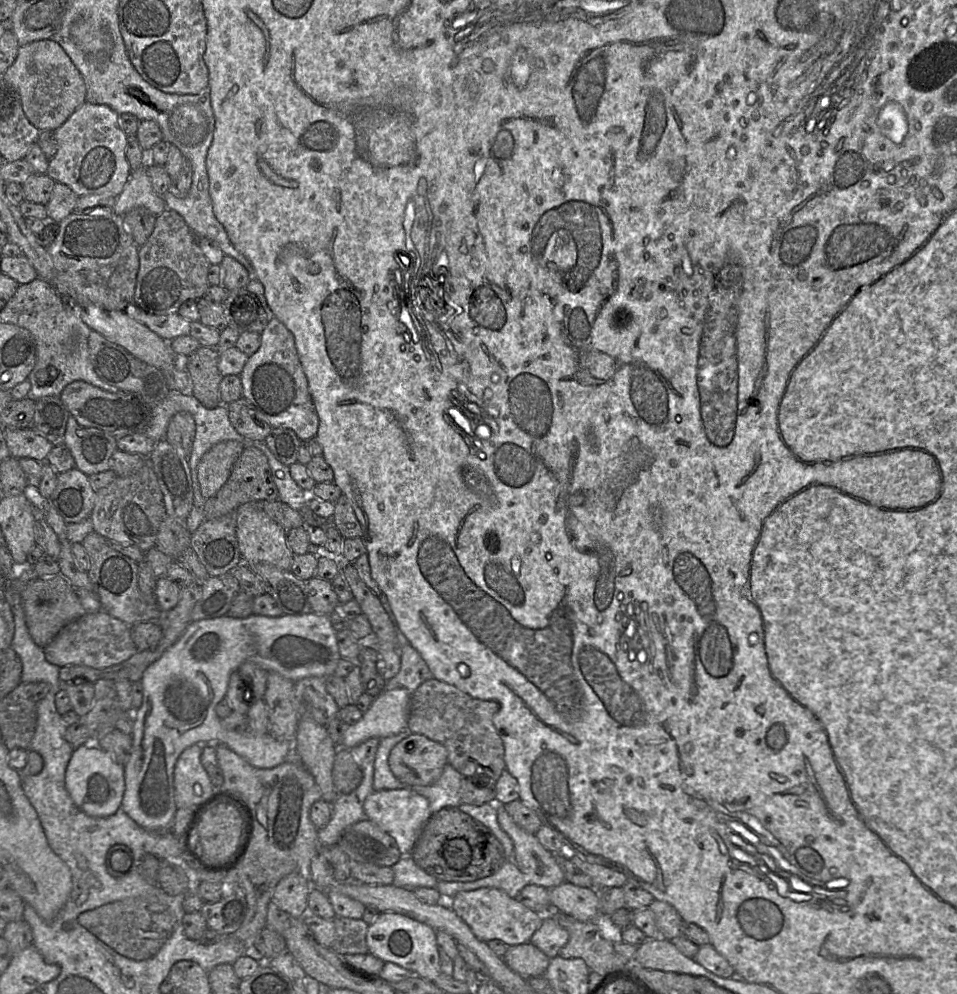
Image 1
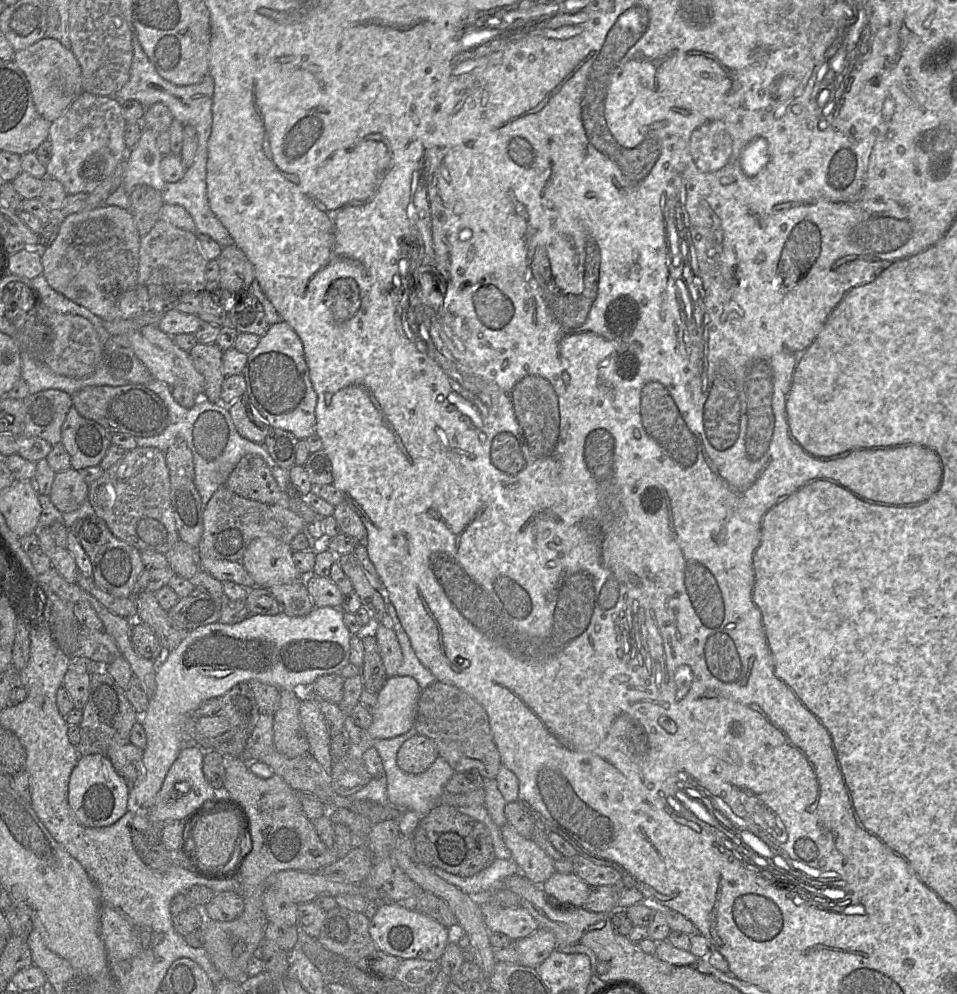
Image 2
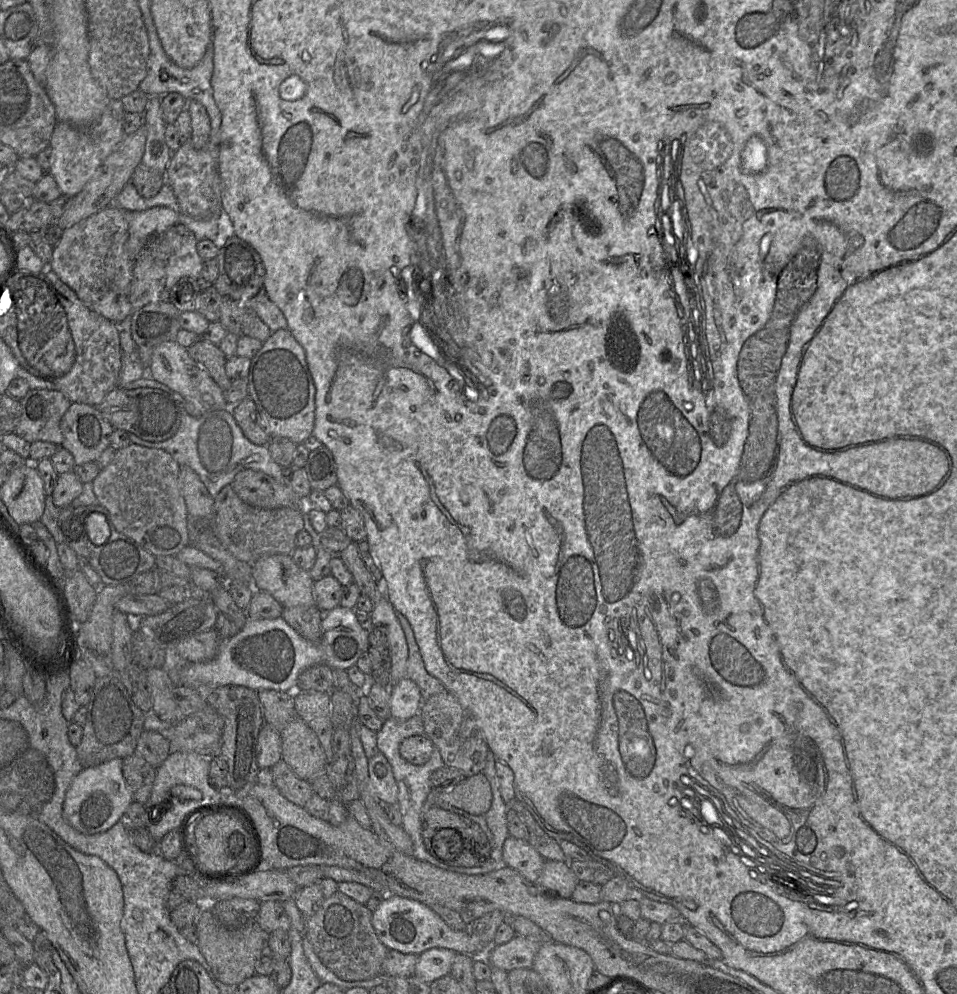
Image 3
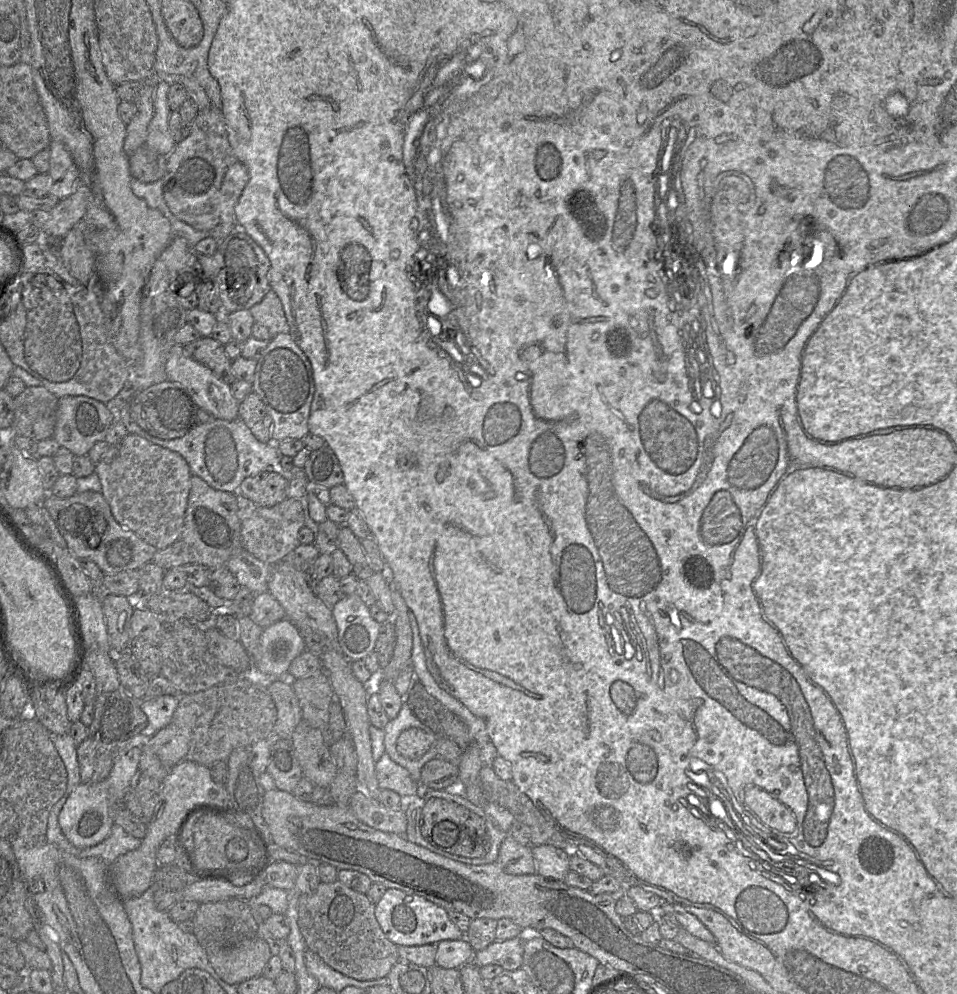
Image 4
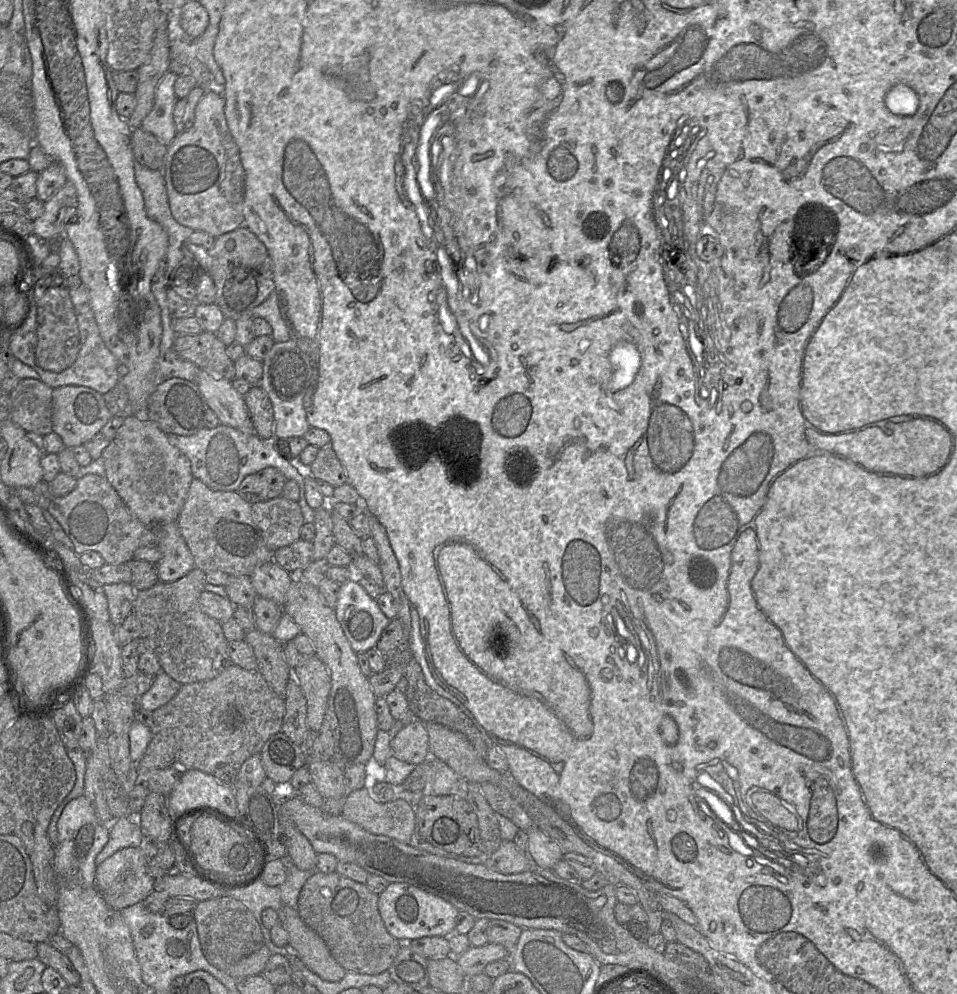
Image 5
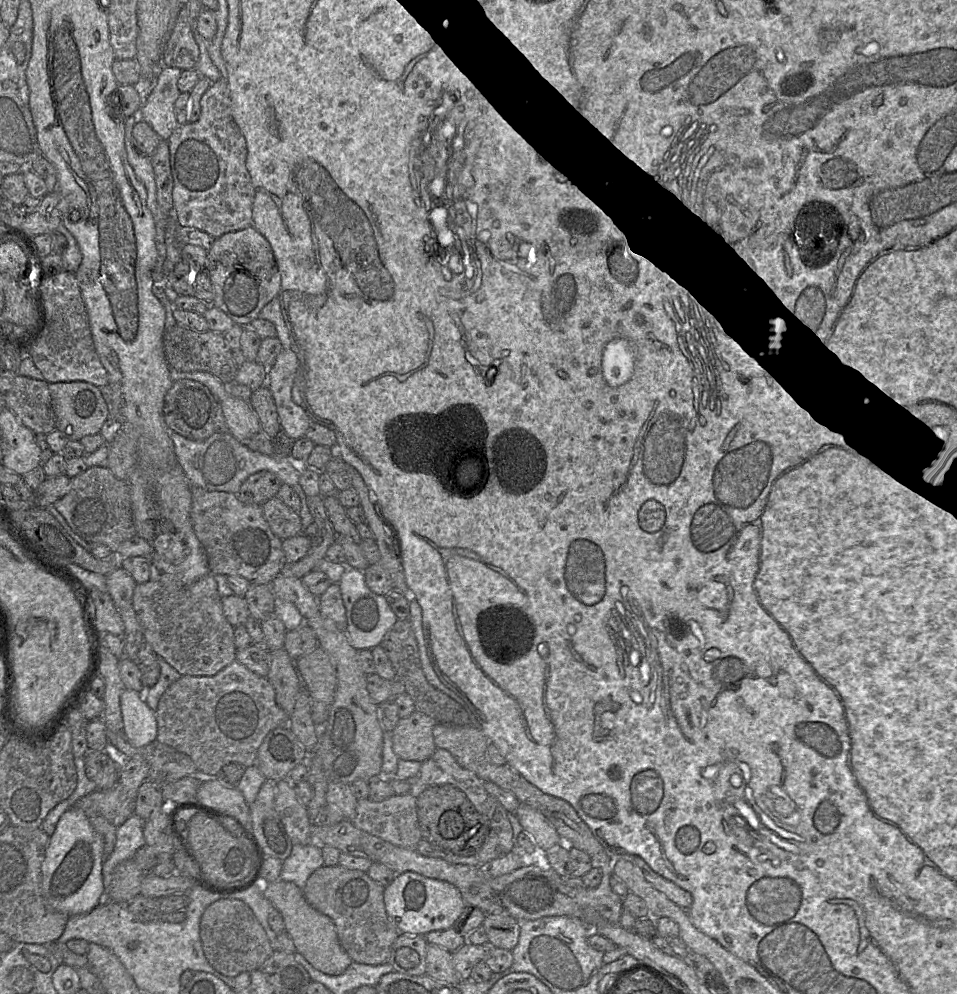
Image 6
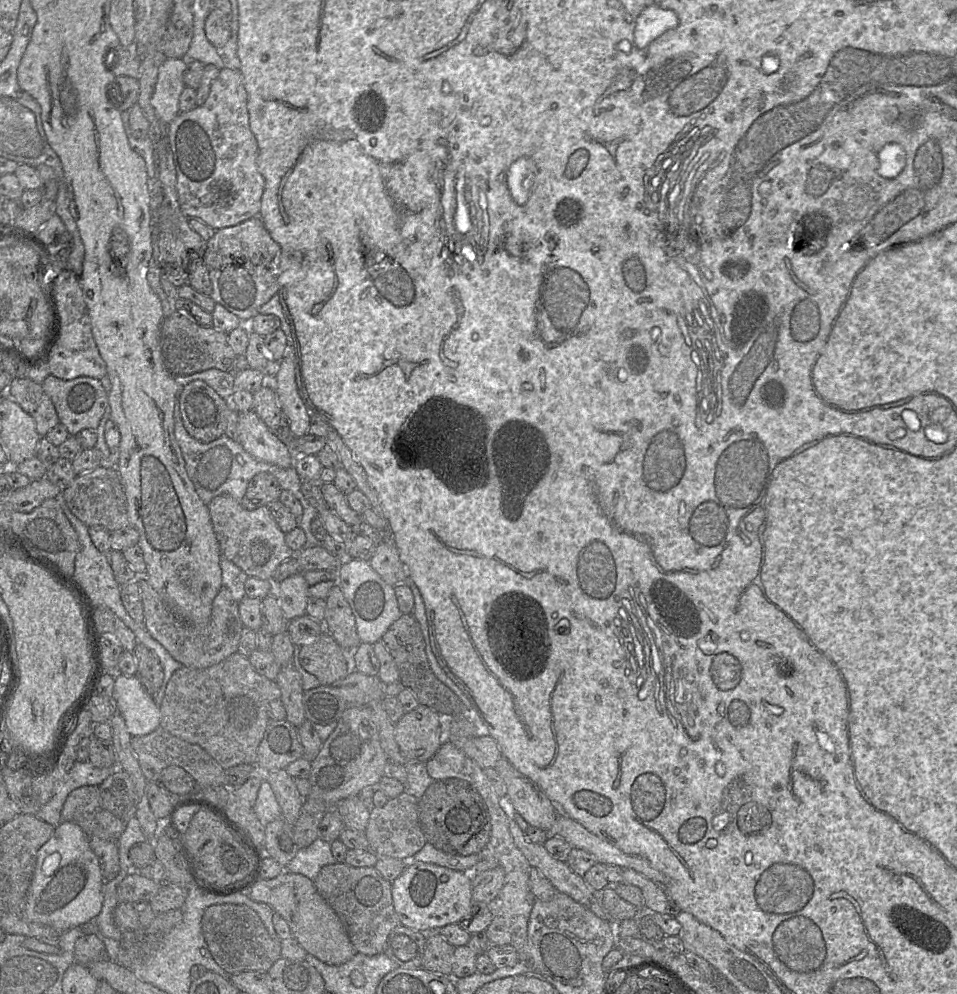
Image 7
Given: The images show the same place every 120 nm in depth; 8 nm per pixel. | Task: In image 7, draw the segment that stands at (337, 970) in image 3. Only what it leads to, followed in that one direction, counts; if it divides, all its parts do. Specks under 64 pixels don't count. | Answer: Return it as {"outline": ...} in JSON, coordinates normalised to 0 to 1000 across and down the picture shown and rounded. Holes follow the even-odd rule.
{"outline":[[[349,868],[335,873],[328,885],[330,895],[356,926],[371,956],[381,961],[402,959],[408,938],[418,931],[410,905],[410,888],[399,882],[392,872],[369,872],[361,868]]]}

